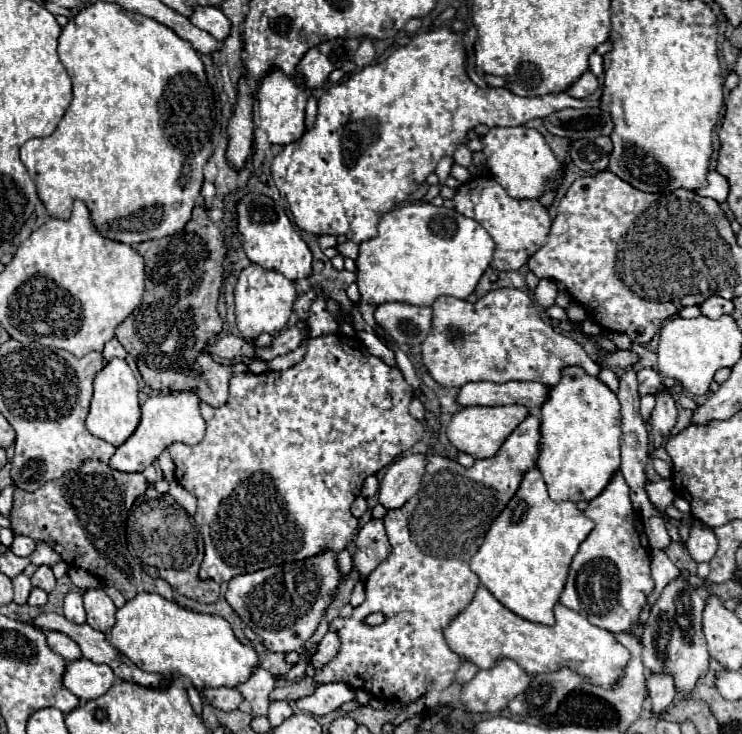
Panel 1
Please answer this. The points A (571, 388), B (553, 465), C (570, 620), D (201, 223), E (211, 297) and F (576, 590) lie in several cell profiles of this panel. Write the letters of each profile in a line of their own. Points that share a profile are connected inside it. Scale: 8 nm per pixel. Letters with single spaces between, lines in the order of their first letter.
A B
C
D E
F

